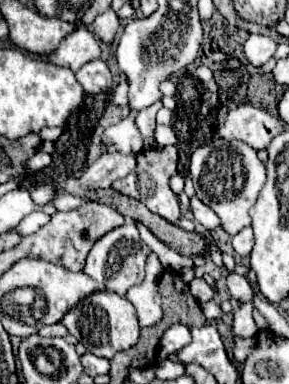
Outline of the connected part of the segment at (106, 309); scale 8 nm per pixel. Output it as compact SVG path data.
M94 291L84 297L62 317L60 323L86 347L86 351L104 359L112 359L114 353L130 349L138 341L140 333L134 305L126 297L112 291Z

